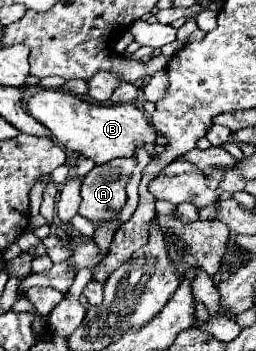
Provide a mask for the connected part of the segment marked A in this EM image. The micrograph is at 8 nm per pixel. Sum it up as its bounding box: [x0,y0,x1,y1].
[78,157,136,223]

